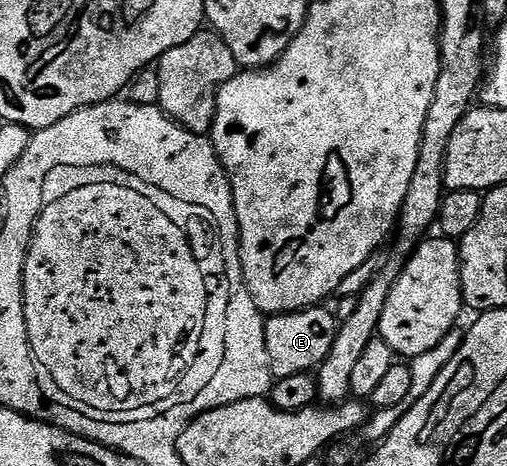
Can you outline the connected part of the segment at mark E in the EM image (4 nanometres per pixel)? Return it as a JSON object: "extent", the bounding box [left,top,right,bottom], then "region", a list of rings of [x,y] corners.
{"extent":[264,307,338,380],"region":[[[327,307],[304,308],[300,312],[283,312],[270,316],[264,322],[266,354],[270,358],[270,370],[276,380],[291,376],[303,376],[320,367],[334,346],[338,320]]]}

